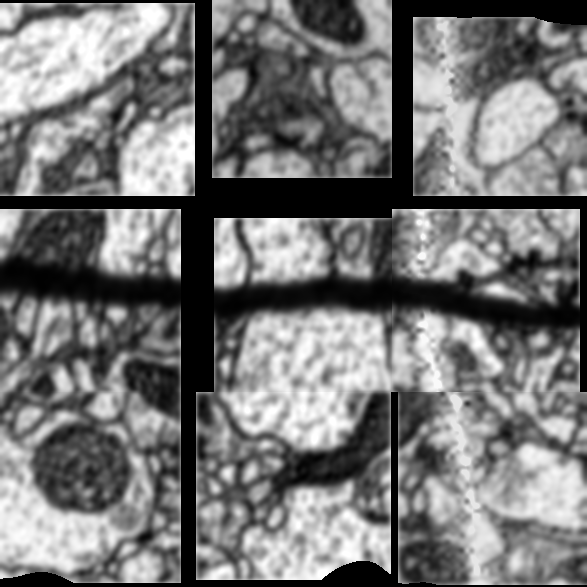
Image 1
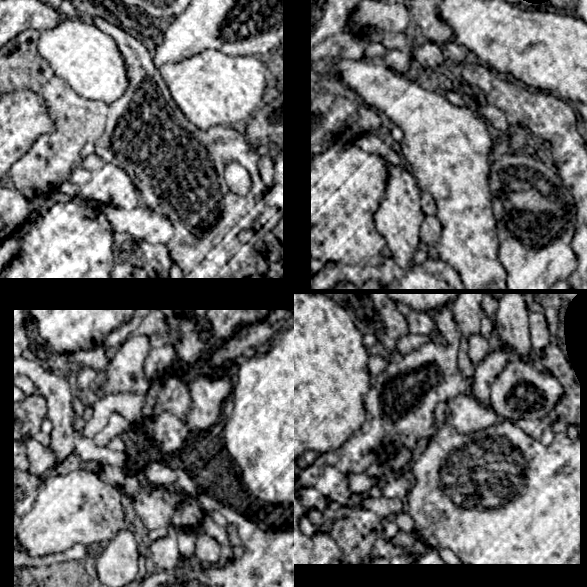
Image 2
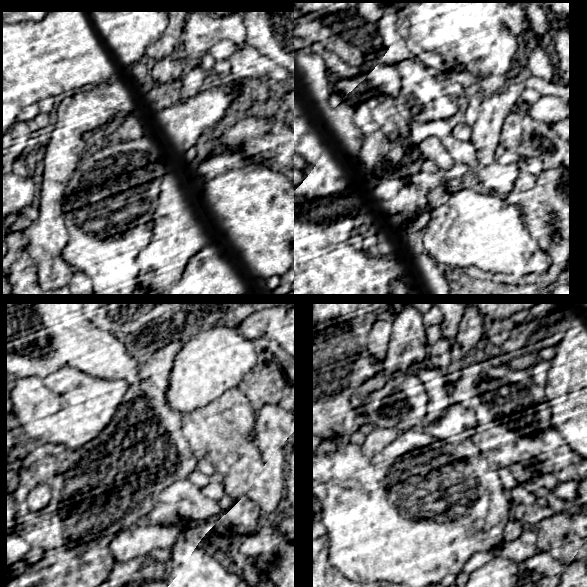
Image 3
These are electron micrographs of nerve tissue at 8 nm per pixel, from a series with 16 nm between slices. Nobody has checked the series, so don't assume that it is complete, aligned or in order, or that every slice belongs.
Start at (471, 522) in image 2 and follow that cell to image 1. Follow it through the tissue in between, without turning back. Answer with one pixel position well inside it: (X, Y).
(61, 501)

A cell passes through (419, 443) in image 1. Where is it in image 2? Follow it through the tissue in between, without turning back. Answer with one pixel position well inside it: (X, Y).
(278, 585)

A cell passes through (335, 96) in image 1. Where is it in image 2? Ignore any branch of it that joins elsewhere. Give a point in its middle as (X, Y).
(211, 90)

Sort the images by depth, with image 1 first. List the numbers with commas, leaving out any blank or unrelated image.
1, 3, 2

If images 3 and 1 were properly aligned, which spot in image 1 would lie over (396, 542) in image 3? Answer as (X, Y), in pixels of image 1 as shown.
(47, 529)

